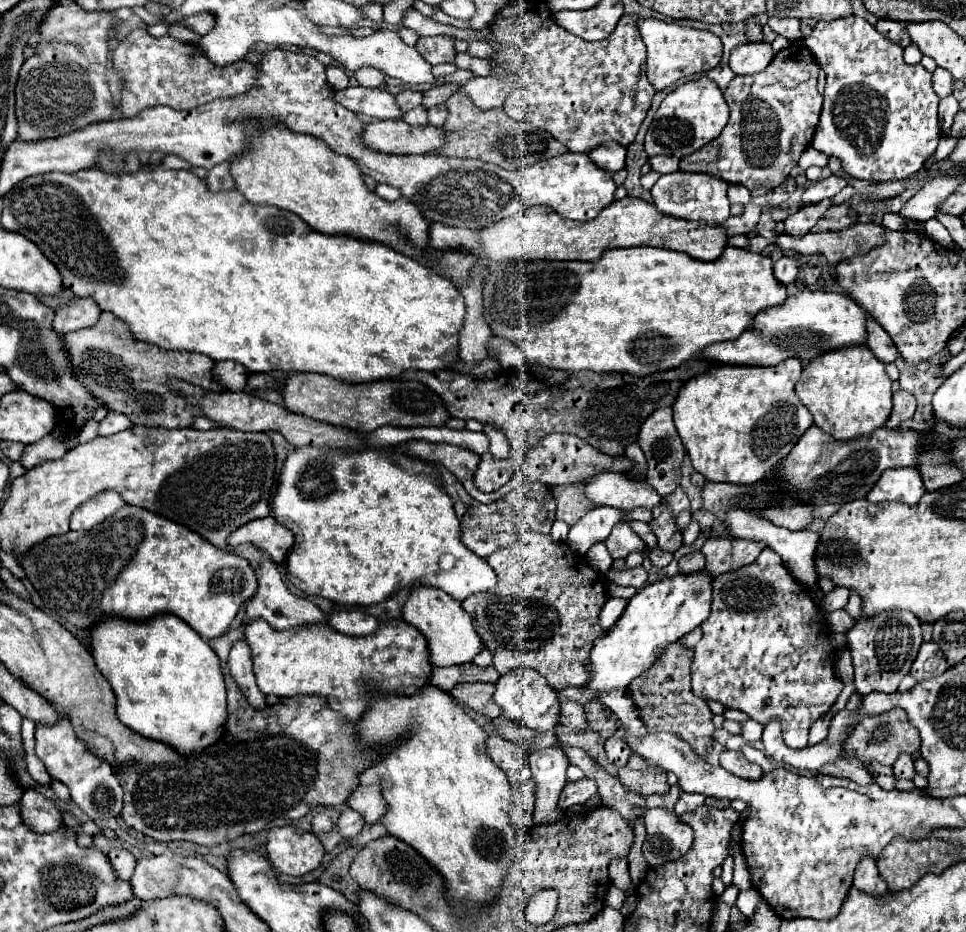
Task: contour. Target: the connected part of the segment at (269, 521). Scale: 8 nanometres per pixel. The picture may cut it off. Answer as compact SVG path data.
M267 516L241 526L229 536L231 548L241 544L251 544L265 552L273 562L283 562L289 556L289 550L293 548L295 538L289 528L281 526L273 516Z

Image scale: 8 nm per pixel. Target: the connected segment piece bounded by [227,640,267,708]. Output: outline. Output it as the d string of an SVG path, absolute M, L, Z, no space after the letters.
M237 640L231 648L229 654L229 672L235 678L235 682L239 684L241 692L245 694L245 698L249 700L251 706L255 708L263 708L267 704L265 694L257 688L255 682L255 674L253 674L253 660L251 660L251 648L245 640Z

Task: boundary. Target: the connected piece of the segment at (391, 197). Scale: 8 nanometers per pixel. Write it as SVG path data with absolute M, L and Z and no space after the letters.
M379 184L375 192L377 192L383 200L387 200L387 202L395 202L395 200L401 198L401 194L399 194L393 186L387 186L387 184Z

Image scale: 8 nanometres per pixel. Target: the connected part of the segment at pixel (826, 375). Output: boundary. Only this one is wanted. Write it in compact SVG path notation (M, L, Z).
M837 348L837 352L823 352L805 364L801 380L797 382L797 396L815 416L815 426L837 440L851 440L881 428L891 414L891 380L885 364L865 348Z

